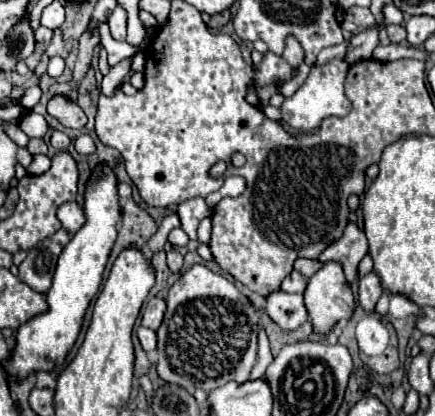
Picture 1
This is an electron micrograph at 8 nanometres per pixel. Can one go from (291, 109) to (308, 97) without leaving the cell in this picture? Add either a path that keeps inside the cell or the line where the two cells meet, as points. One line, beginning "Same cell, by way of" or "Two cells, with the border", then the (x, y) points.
Same cell, by way of (299, 100)

